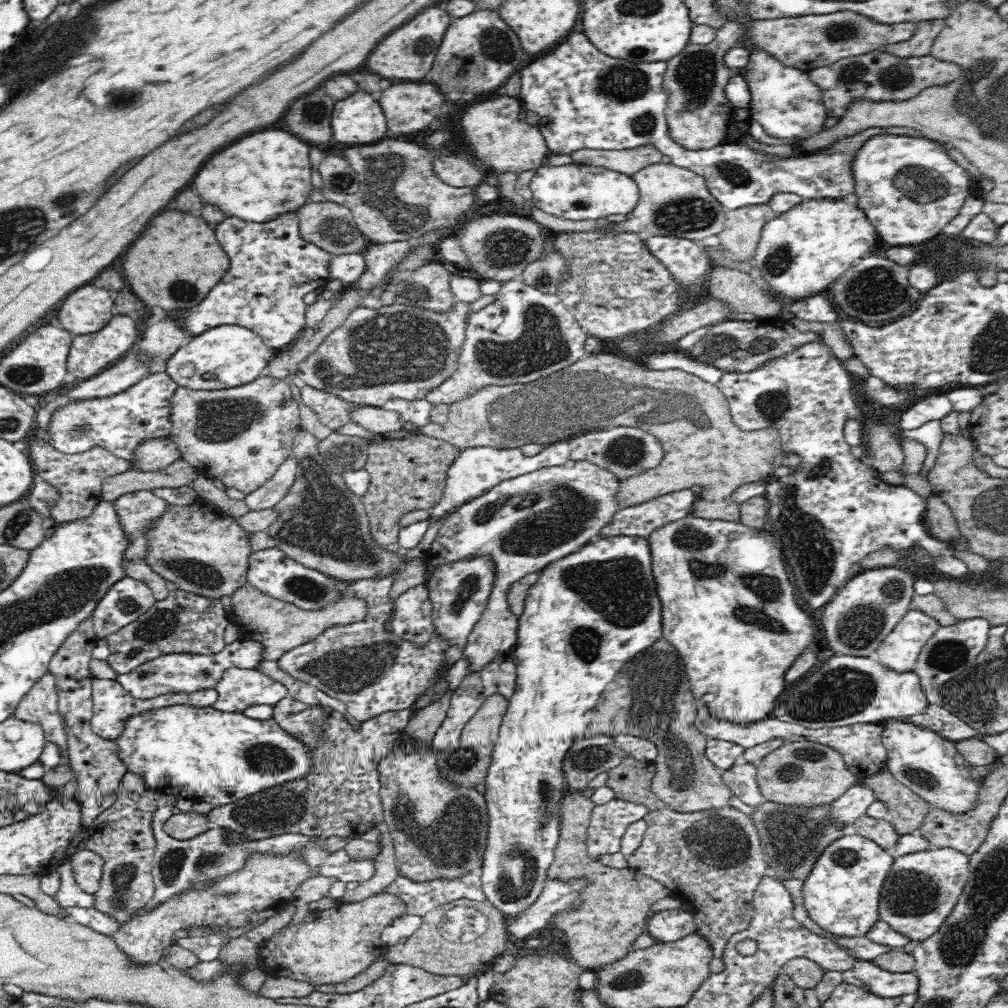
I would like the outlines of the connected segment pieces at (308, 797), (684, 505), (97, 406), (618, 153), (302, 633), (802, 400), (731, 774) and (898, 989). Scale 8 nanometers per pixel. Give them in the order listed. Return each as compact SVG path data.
M290 696L279 700L273 706L273 719L292 737L306 743L314 755L308 776L215 807L207 813L208 820L254 840L284 833L315 838L360 838L384 822L377 762L389 753L390 744L401 736L413 713L413 708L388 710L361 722L360 728L354 730L330 706L304 704Z
M684 489L636 506L624 507L616 512L612 516L612 522L606 524L600 534L590 541L612 536L648 537L665 525L684 520L691 512L694 500L694 492Z
M167 371L150 373L120 394L60 406L52 412L47 427L50 447L66 455L83 454L99 447L130 464L136 464L136 448L144 441L169 437L172 431L171 399L178 388Z
M651 144L626 150L580 148L569 155L573 162L579 165L602 166L631 177L650 164L661 163L663 156L662 152Z
M244 584L244 586L238 588L234 594L231 595L232 598L232 606L231 606L231 618L232 622L238 626L240 638L243 640L250 639L254 642L259 642L261 646L263 646L263 651L261 652L261 658L263 661L279 661L279 658L289 650L292 650L292 648L296 648L297 646L300 646L301 644L306 644L308 641L314 640L321 632L324 632L324 629L327 629L328 627L331 627L332 625L341 625L341 624L348 624L353 622L360 622L364 620L364 617L367 615L367 606L366 603L361 598L356 598L355 596L347 596L345 594L345 588L347 586L344 586L344 590L340 590L340 600L336 600L336 602L332 602L330 606L326 606L326 608L320 608L320 610L304 610L302 608L298 608L297 606L294 606L293 604L290 604L288 602L282 602L281 600L278 600L276 598L272 598L271 596L268 596L267 594L264 594L261 590L258 590L257 588L254 588L252 586L248 586L248 584Z
M813 340L811 343L802 344L798 346L794 352L786 354L786 356L780 356L780 358L774 358L766 364L762 364L760 368L756 370L750 370L750 372L726 372L722 375L722 378L718 380L716 387L721 390L728 400L729 408L733 422L744 431L756 431L763 429L776 429L780 433L782 453L787 455L796 454L800 456L802 462L797 467L797 470L792 471L789 475L783 477L769 477L766 480L764 497L769 504L769 518L770 522L774 524L774 528L778 530L778 539L783 550L783 556L788 563L788 566L792 568L792 574L794 574L794 580L798 585L798 590L802 595L803 605L807 610L814 611L825 605L828 601L832 600L832 597L839 591L839 588L843 587L848 580L850 580L854 574L850 574L850 568L852 564L860 562L867 554L876 552L884 547L890 547L895 551L902 550L904 548L910 548L914 546L916 542L920 542L924 548L930 546L930 537L927 530L925 530L922 521L924 520L925 512L925 500L916 494L916 491L908 488L907 486L891 485L880 479L880 472L876 471L876 468L868 464L863 464L860 459L856 459L856 456L852 455L852 448L845 440L845 425L849 421L858 421L860 423L864 414L860 410L860 406L856 404L854 400L854 394L852 394L852 376L851 372L844 367L844 363L839 359L827 344L824 344L821 340Z
M739 761L727 771L723 771L721 778L734 795L744 803L756 808L765 801L757 783L757 764Z
M856 961L851 972L863 982L866 991L877 994L880 999L896 999L905 994L914 994L920 984L914 972L893 973L871 961Z

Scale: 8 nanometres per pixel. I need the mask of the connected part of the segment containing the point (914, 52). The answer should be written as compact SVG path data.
M944 19L920 21L915 28L914 36L910 40L896 44L886 44L878 48L879 52L886 52L899 57L919 57L930 55L932 44L944 30Z

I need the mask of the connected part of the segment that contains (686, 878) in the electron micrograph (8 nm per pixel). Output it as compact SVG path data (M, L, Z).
M670 807L649 811L643 818L647 829L640 848L628 856L629 868L660 882L690 912L696 924L695 934L708 941L713 956L721 958L730 938L749 928L754 914L754 894L762 878L768 874L765 850L753 820L742 811L728 807L702 811L678 812Z

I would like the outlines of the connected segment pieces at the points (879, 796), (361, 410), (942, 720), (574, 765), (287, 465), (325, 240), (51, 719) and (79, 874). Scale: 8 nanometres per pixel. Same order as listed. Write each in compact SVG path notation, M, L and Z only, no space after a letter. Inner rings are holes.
M884 770L874 776L864 775L859 780L874 789L876 800L888 807L887 820L894 825L898 836L914 833L931 809L926 799L898 781L892 773Z
M358 406L351 411L351 418L352 423L357 423L375 436L403 429L400 414L385 410L384 407Z
M931 701L924 714L918 716L908 716L902 718L902 721L910 721L914 725L932 729L938 735L951 740L961 741L978 737L978 730L973 729L972 725L962 721L956 715L944 710L940 703Z
M587 735L576 739L562 762L568 785L566 792L582 791L590 780L618 766L626 757L626 751L618 748L612 737L589 738Z
M296 459L286 460L260 488L246 494L244 501L248 510L257 511L273 508L288 494L296 480L298 463Z
M334 201L308 202L297 210L299 235L302 240L315 244L333 256L363 253L367 241L355 230L356 224L349 208Z
M48 672L28 690L12 716L39 724L45 732L47 742L54 743L59 748L62 763L68 763L66 756L68 741L64 732L66 726L60 716L57 702L55 678Z
M82 849L70 855L76 883L82 891L94 895L100 888L104 867L104 857L90 850Z

